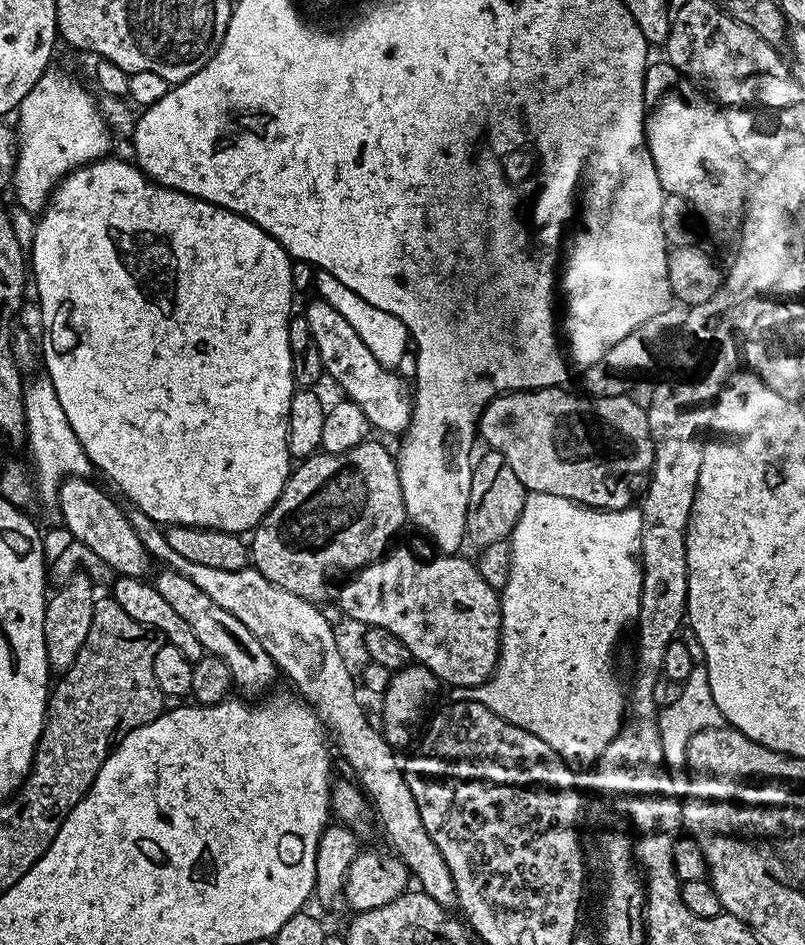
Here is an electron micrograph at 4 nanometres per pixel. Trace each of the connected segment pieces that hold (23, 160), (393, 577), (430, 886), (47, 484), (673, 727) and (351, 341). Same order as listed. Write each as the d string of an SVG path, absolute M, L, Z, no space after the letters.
M55 70L44 72L42 78L38 78L34 90L30 90L26 98L22 98L16 118L14 128L18 133L18 151L10 188L11 191L16 191L15 203L33 214L43 212L53 188L69 172L73 172L84 164L90 164L94 160L105 159L109 155L108 147L114 143L108 131L108 124L104 121L104 115L100 113L97 97L92 97L68 72L55 72Z
M400 548L397 552L395 550L389 551L387 555L375 560L373 564L367 564L351 578L345 579L344 582L345 584L340 588L341 610L350 619L357 620L360 626L390 630L390 634L394 634L394 638L398 638L402 642L402 646L408 651L409 657L415 663L422 665L423 668L429 668L445 685L453 684L456 688L468 690L477 684L485 684L492 676L492 671L496 668L496 663L500 657L500 592L492 588L490 582L486 582L486 578L482 578L482 574L476 569L475 563L471 559L467 560L464 554L436 554L433 560L419 560L414 553Z
M171 547L168 552L164 552L162 564L205 591L218 606L234 614L234 618L242 622L246 630L258 639L266 654L276 664L277 671L294 684L297 695L305 703L311 704L316 716L331 734L339 757L341 754L356 774L355 779L378 812L382 826L394 846L393 851L407 865L413 879L420 882L419 889L439 905L453 907L457 903L457 892L450 868L426 832L417 802L404 779L403 767L399 758L396 758L396 750L386 742L383 733L372 726L358 702L355 675L353 678L334 630L319 609L321 607L311 600L274 586L251 566L241 571L211 569L210 566L187 561Z
M40 374L36 381L29 383L24 389L24 414L28 438L26 449L32 455L32 464L36 467L36 488L46 499L55 501L62 481L70 476L85 478L93 475L91 458L86 454L82 442L78 442L78 434L74 434L74 426L66 419L62 410L62 402L58 402L58 394L54 394L54 386L47 375Z
M687 635L684 645L689 651L690 658L696 666L692 668L690 676L683 681L682 690L678 696L659 713L660 721L660 741L662 742L662 754L664 755L665 765L670 769L671 791L676 794L687 793L689 779L687 774L688 759L686 750L690 746L690 738L702 730L718 728L723 725L723 716L718 706L715 705L714 696L710 691L709 672L704 667L705 650L698 638L694 635Z
M321 298L313 299L308 309L303 309L302 315L306 318L306 326L310 328L310 338L314 338L314 346L318 346L323 375L327 379L329 376L344 391L341 393L357 404L375 431L377 428L380 432L389 432L393 438L399 437L412 417L414 396L406 380L375 360L362 338L354 332L354 327L333 306Z

